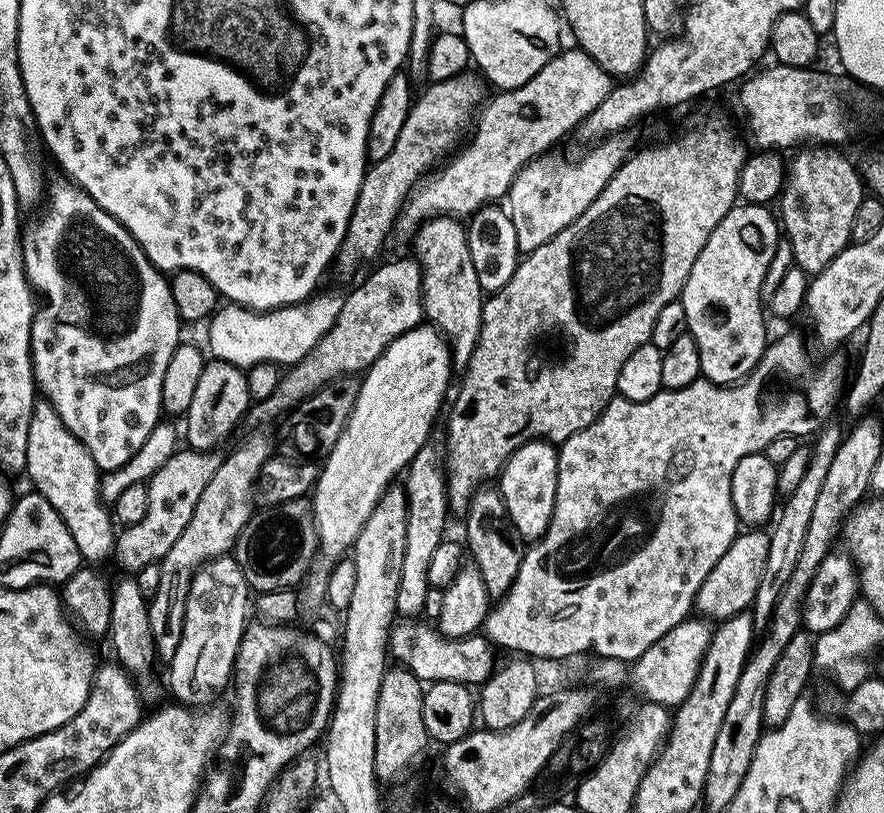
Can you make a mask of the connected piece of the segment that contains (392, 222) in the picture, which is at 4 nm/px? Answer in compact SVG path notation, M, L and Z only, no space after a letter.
M461 74L449 80L429 83L429 88L413 99L412 108L406 114L406 122L398 134L398 142L394 142L394 150L390 150L384 160L375 161L365 171L348 229L340 244L338 265L342 271L352 272L363 260L377 259L375 256L383 250L392 228L394 232L397 227L400 208L413 188L461 143L456 131L468 119L468 123L473 119L485 99L485 81L479 75L468 75Z

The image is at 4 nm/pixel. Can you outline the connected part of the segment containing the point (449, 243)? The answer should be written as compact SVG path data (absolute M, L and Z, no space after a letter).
M434 216L421 223L414 239L414 258L420 264L422 274L424 315L427 323L447 340L453 365L463 370L467 368L470 354L474 354L478 342L486 299L486 293L478 282L478 273L474 271L474 258L470 258L465 225L455 216Z

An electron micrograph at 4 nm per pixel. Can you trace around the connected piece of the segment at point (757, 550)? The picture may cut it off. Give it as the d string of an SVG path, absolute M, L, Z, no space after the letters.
M744 530L736 535L730 550L718 558L718 566L706 574L706 582L702 582L696 595L695 611L709 621L719 622L730 619L735 612L751 609L754 594L758 594L758 582L766 566L766 550L769 546L767 531Z

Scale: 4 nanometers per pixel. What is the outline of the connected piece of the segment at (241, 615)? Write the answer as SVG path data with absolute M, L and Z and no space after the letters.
M225 554L196 569L188 587L182 638L168 668L166 688L185 706L204 706L233 679L236 655L250 616L250 589L235 555Z

